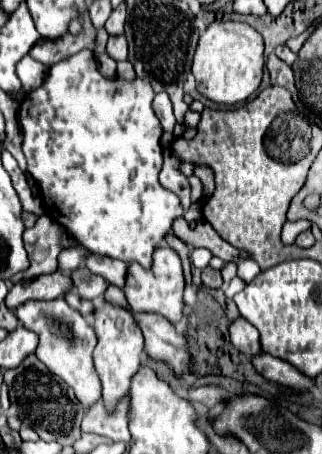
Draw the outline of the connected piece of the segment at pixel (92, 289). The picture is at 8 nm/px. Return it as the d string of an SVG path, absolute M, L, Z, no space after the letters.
M78 267L76 271L70 273L70 279L72 279L72 285L74 285L74 291L82 297L82 299L96 299L100 295L104 295L108 283L100 277L100 275L94 275L90 273L86 267Z

